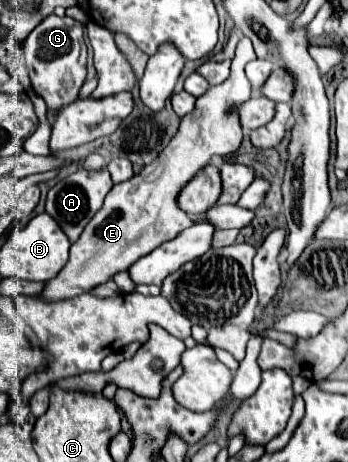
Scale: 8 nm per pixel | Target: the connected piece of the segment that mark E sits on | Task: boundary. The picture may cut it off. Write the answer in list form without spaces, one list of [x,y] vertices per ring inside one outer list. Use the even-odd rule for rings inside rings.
[[[243,37],[231,61],[231,75],[221,85],[209,87],[201,97],[197,97],[195,109],[181,119],[177,137],[173,137],[169,147],[161,151],[151,165],[147,165],[129,181],[115,183],[111,187],[103,201],[103,207],[85,225],[81,237],[71,245],[71,257],[67,265],[59,271],[57,277],[45,283],[43,291],[37,293],[39,299],[63,301],[87,293],[97,285],[107,283],[115,273],[129,269],[129,265],[151,253],[163,241],[177,237],[181,229],[193,225],[189,215],[177,207],[177,193],[199,169],[203,169],[211,161],[211,157],[225,157],[239,149],[243,139],[241,125],[237,121],[237,115],[227,113],[227,109],[251,97],[251,83],[245,77],[245,65],[251,59],[255,59],[251,39]]]

